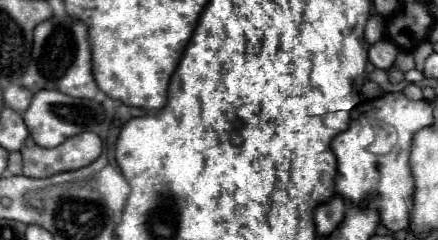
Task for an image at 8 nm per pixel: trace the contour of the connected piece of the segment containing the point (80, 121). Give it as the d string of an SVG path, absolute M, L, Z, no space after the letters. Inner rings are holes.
M41 90L33 96L31 106L23 112L23 120L29 128L31 138L41 148L55 148L57 144L61 144L61 140L67 140L77 132L85 132L85 130L97 132L103 120L103 106L97 100L77 100L57 90Z

